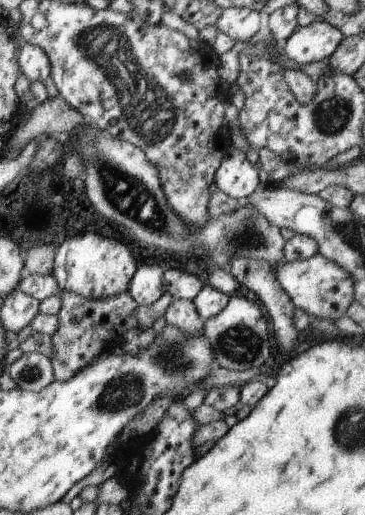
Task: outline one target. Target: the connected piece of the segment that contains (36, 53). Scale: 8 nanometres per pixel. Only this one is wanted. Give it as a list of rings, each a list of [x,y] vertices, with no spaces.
[[[21,42],[16,49],[19,74],[30,82],[43,82],[50,76],[50,64],[47,55],[38,47]]]

